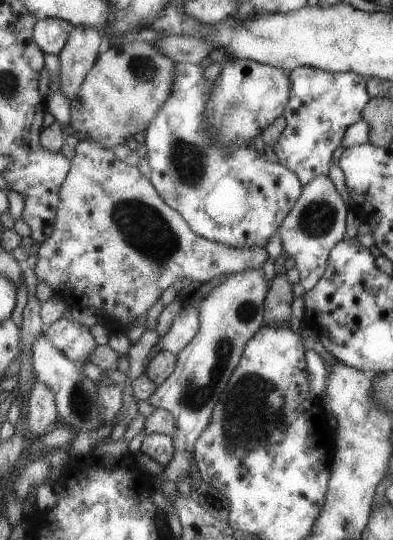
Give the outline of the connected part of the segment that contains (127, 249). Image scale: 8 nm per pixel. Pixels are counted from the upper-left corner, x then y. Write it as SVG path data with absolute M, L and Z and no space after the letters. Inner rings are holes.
M79 144L76 147L76 153L73 157L73 164L71 173L67 177L66 183L60 192L59 212L55 221L54 233L40 245L37 252L38 261L34 267L34 273L38 281L44 281L51 285L54 292L68 303L70 307L85 308L95 307L101 310L101 314L106 313L107 317L116 319L120 323L126 323L131 327L132 321L136 317L140 317L142 313L146 313L148 309L154 307L154 303L158 299L162 299L161 295L170 287L174 285L178 279L189 279L192 282L206 282L218 277L219 275L235 274L247 269L259 268L266 263L268 259L268 251L262 246L250 246L249 248L241 248L240 246L231 246L222 242L217 242L200 234L197 234L191 225L184 219L184 216L176 211L168 202L160 195L159 189L152 183L150 177L147 177L138 169L137 166L128 165L128 163L121 162L114 151L100 145Z

